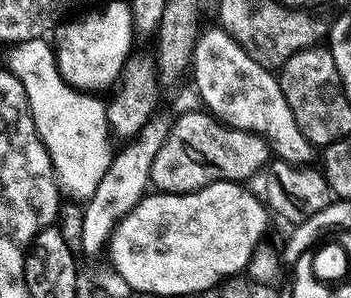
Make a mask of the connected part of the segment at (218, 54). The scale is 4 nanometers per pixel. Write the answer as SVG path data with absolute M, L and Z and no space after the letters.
M201 30L190 68L190 79L192 75L207 114L229 127L262 137L279 162L311 164L313 145L306 141L302 129L298 129L298 121L294 121L294 113L290 113L290 105L286 105L286 97L282 97L279 78L269 68L258 65L258 61L244 52L242 45L238 45L227 31L215 30Z

